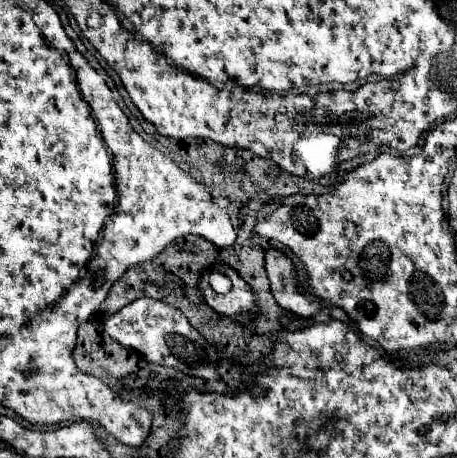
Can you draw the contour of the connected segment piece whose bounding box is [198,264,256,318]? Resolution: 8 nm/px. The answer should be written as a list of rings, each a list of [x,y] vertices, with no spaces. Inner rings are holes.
[[[214,264],[212,268],[224,272],[230,280],[232,280],[232,290],[228,294],[218,294],[212,290],[212,286],[208,284],[208,272],[204,272],[200,276],[198,288],[206,300],[206,304],[216,310],[218,314],[224,316],[240,316],[240,314],[250,314],[256,312],[256,298],[254,292],[250,290],[250,286],[238,276],[238,272],[234,268],[230,268],[228,264]]]

